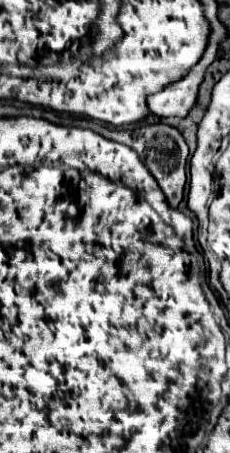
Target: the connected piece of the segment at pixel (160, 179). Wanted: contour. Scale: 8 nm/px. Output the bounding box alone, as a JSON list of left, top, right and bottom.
[77,119,189,209]

